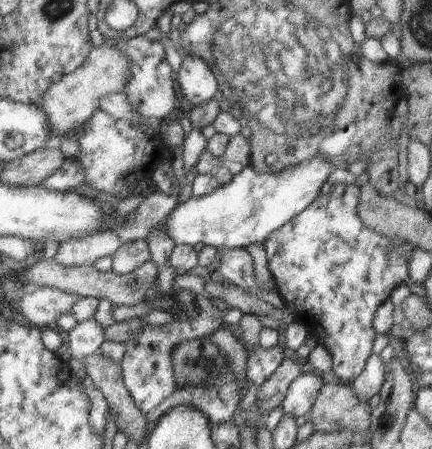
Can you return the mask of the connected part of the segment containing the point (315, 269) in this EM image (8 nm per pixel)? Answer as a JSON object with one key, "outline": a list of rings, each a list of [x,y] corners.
{"outline":[[[345,183],[332,186],[329,193],[319,195],[307,209],[272,231],[264,241],[263,247],[269,270],[285,307],[294,319],[305,324],[309,333],[331,353],[331,377],[350,384],[363,371],[367,358],[372,354],[371,349],[377,334],[372,328],[372,321],[377,308],[399,284],[409,280],[407,262],[416,247],[406,239],[377,233],[363,223],[356,208],[363,188]]]}

